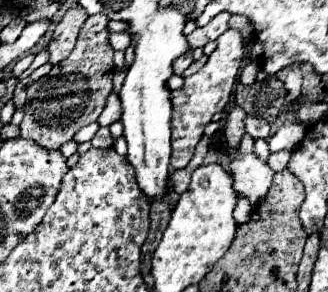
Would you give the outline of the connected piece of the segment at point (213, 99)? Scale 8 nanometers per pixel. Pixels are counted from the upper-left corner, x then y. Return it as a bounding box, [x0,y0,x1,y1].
[170,29,246,169]

